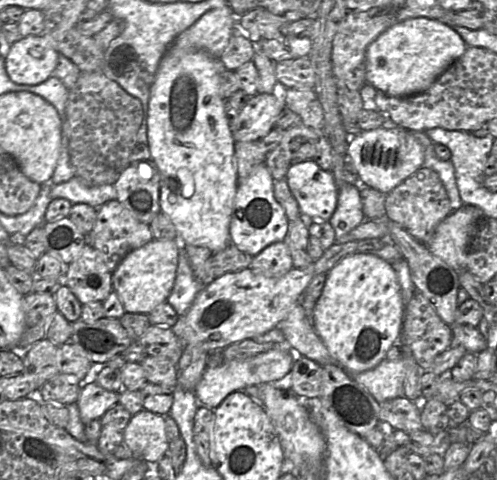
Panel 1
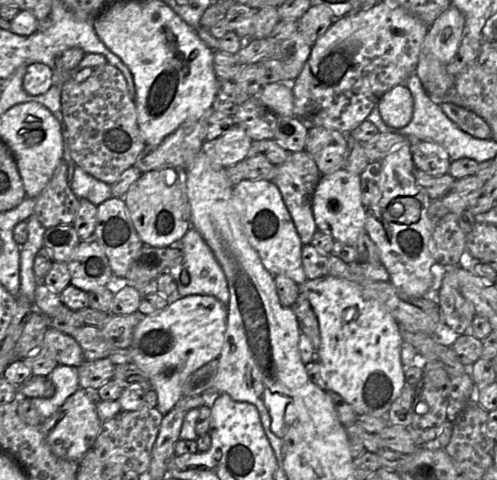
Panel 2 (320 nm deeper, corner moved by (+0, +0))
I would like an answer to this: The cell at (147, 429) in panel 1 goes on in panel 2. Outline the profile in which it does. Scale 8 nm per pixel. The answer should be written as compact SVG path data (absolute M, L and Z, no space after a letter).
M190 295L168 304L161 311L146 315L135 328L130 347L132 362L143 371L158 396L157 410L166 415L182 398L182 388L191 373L213 359L218 359L225 340L228 309L209 295Z

